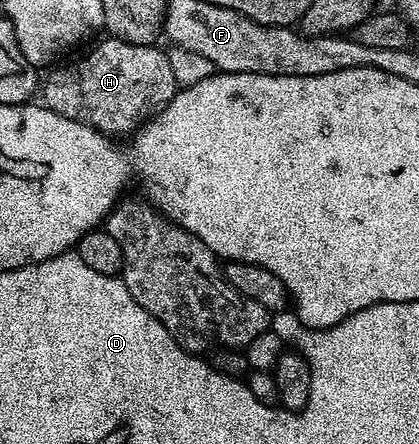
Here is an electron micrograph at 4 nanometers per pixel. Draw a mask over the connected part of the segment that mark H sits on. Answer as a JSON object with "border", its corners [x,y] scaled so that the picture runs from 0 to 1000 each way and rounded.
{"border":[[[251,81],[239,88],[241,97],[234,99],[232,106],[224,108],[222,115],[215,117],[212,124],[205,126],[196,140],[184,140],[177,149],[146,149],[138,158],[119,155],[115,164],[117,169],[105,169],[103,191],[95,196],[93,212],[100,221],[105,236],[115,239],[117,245],[129,248],[131,252],[141,252],[141,261],[160,261],[169,270],[179,270],[181,275],[196,275],[198,279],[208,279],[217,288],[227,288],[236,295],[239,302],[258,302],[263,306],[289,306],[279,302],[298,302],[296,306],[308,306],[320,300],[339,279],[356,273],[358,266],[365,264],[375,250],[384,248],[415,221],[427,200],[422,191],[422,182],[418,180],[418,169],[408,155],[408,135],[403,133],[401,119],[389,110],[382,113],[382,101],[353,101],[344,104],[341,99],[313,99],[298,97],[289,88],[267,86],[263,81]]]}

